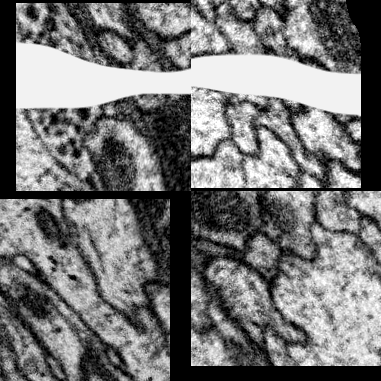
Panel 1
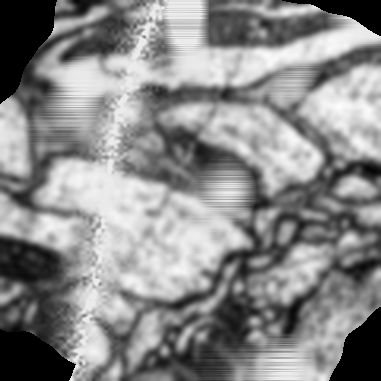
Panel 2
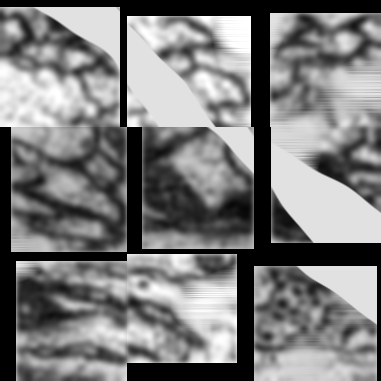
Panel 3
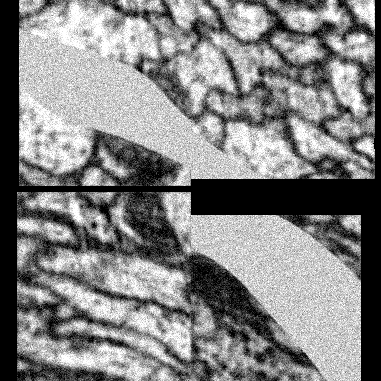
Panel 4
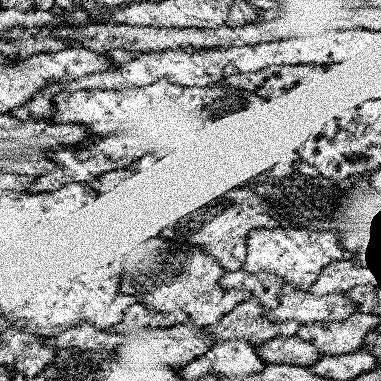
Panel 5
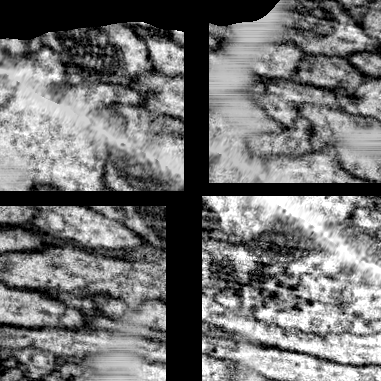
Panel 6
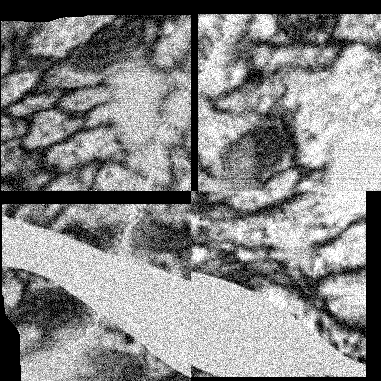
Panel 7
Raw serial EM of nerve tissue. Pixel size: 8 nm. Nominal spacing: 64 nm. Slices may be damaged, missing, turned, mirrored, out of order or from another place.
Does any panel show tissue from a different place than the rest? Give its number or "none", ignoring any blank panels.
2

